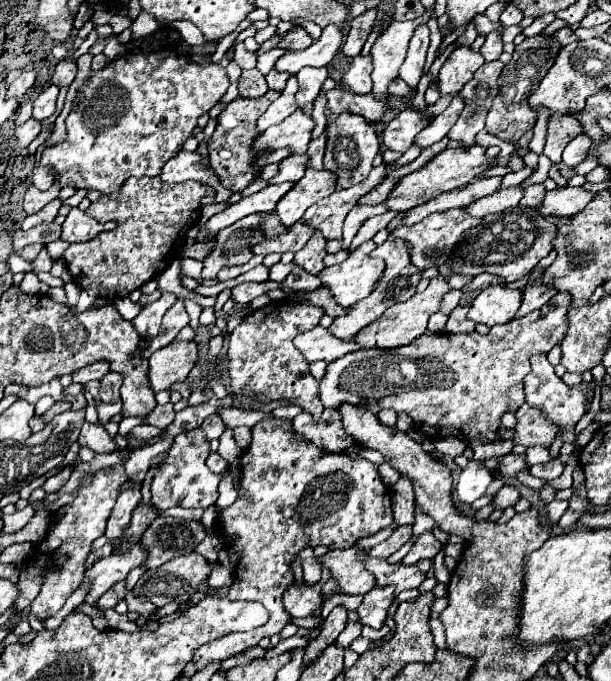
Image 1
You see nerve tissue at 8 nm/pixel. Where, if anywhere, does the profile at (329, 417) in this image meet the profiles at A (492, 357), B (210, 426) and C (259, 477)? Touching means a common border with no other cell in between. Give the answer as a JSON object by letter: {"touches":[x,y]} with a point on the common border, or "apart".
{"A":{"touches":[331,407]},"B":"apart","C":{"touches":[328,450]}}

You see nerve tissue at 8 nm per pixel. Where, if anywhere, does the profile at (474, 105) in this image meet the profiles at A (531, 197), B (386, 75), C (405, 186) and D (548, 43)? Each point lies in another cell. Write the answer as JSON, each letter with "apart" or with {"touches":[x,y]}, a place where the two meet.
{"A":"apart","B":"apart","C":{"touches":[468,147]},"D":{"touches":[495,97]}}

